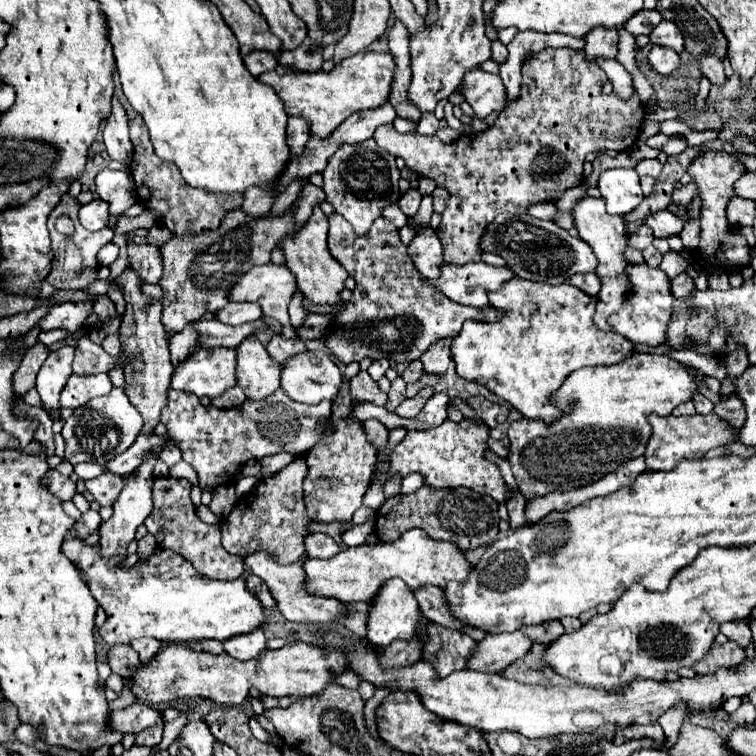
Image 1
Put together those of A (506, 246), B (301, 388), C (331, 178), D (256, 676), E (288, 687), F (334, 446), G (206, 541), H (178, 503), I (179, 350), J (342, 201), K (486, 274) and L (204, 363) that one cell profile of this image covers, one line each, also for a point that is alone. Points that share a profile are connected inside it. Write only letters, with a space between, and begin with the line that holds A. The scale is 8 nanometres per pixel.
A
B
C J
D E
F
G H
I
K
L

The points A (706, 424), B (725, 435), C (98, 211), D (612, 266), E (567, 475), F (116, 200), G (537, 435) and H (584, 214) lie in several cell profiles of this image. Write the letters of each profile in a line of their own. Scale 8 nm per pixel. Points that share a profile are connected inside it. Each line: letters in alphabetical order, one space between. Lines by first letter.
A B
C
D H
E G
F

